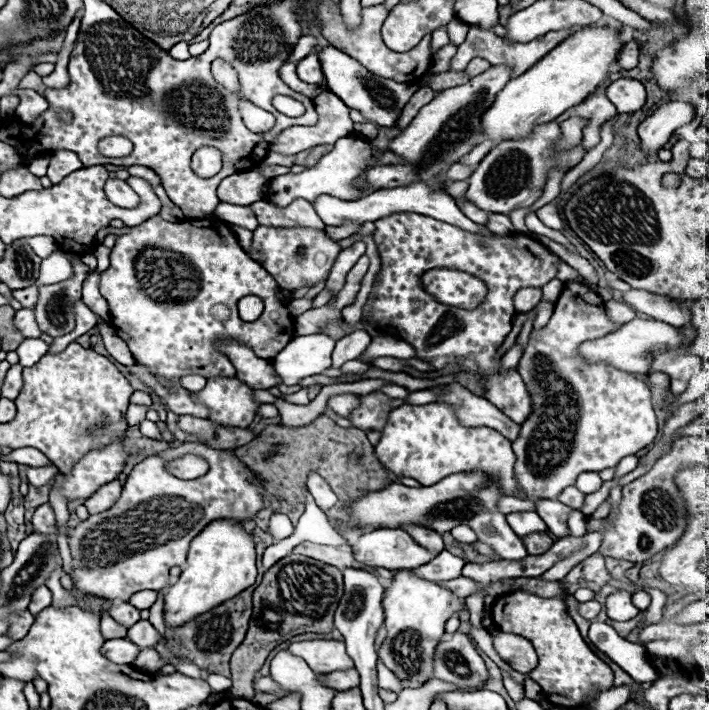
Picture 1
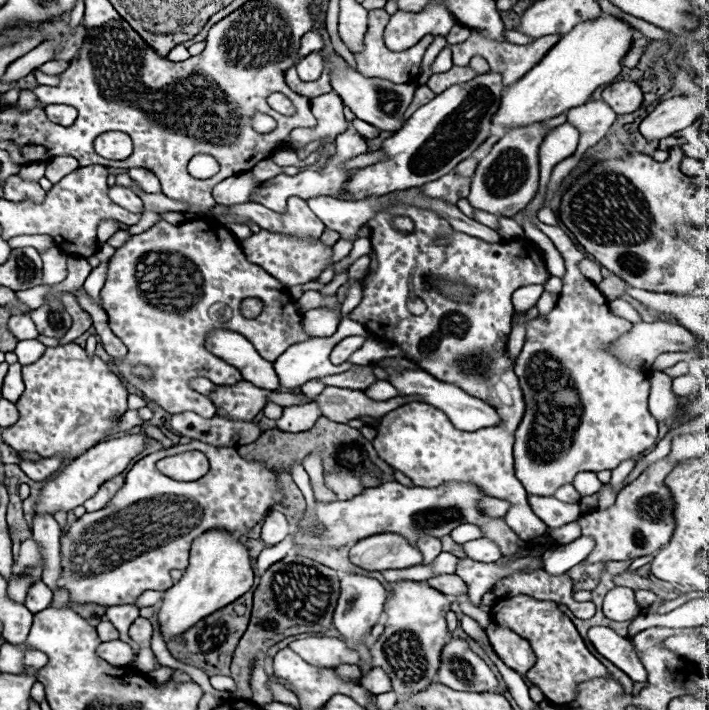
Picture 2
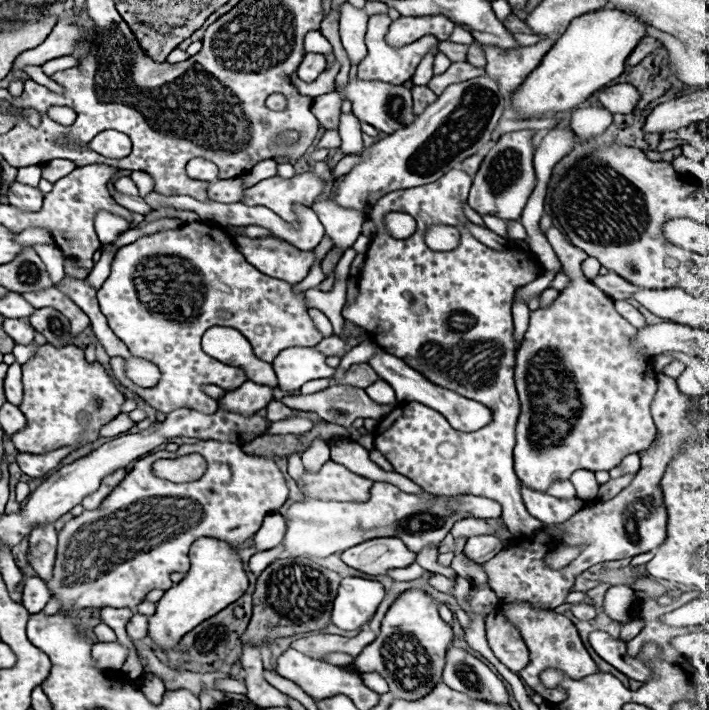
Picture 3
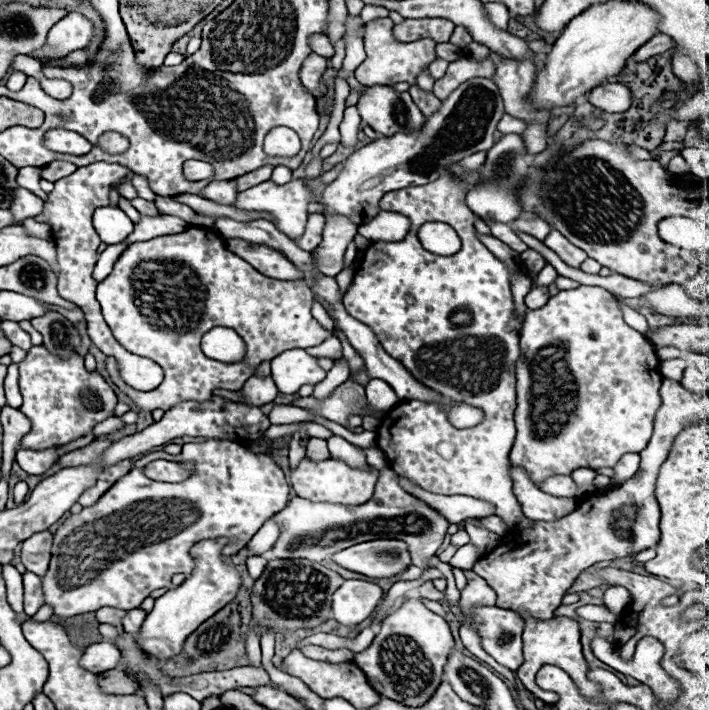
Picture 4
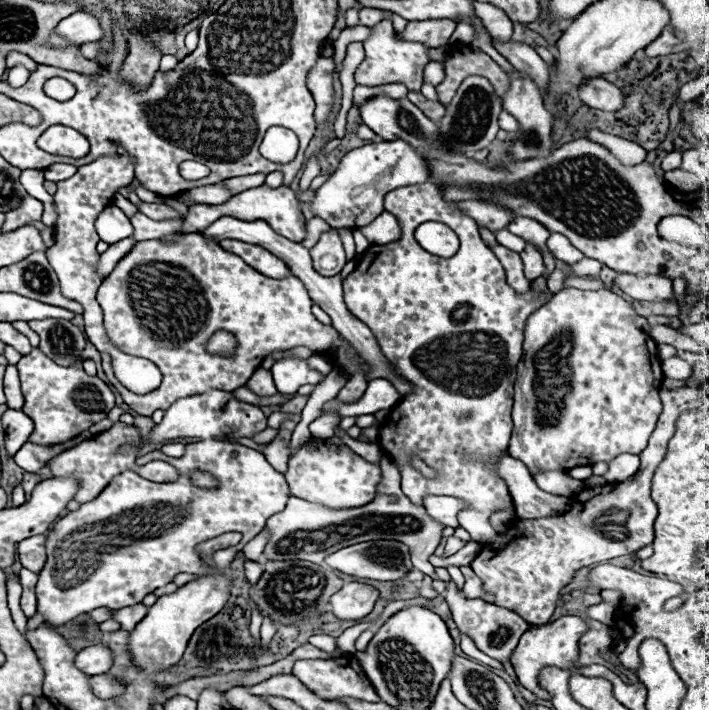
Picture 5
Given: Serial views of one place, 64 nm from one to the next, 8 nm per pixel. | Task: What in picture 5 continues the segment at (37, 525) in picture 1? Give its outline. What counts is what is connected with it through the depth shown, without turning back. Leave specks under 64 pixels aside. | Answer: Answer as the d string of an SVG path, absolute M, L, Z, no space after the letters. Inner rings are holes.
M38 534L32 538L26 538L24 542L18 544L18 554L20 554L20 562L24 568L28 570L42 570L44 562L46 562L46 548L44 548L46 536Z

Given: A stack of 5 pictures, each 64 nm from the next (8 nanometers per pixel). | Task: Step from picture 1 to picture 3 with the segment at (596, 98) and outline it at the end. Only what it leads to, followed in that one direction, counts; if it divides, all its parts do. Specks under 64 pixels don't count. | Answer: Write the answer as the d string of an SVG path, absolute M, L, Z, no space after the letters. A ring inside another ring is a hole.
M602 106L574 110L572 122L570 122L574 134L578 134L580 138L586 138L586 140L602 134L610 124L612 124L612 114L608 110L604 110Z

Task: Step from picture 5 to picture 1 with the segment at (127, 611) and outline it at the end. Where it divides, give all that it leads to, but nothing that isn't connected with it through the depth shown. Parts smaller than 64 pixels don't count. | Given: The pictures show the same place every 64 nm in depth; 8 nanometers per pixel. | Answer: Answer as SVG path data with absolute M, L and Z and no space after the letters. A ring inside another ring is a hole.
M138 620L132 628L128 628L128 638L140 648L152 648L160 636L148 620Z

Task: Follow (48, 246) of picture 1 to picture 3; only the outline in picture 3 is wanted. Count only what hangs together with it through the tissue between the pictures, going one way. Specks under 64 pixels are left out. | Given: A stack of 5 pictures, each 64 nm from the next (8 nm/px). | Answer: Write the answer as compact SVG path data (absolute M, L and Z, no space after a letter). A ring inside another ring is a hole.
M28 228L17 234L15 240L22 245L54 243L50 233L41 228Z

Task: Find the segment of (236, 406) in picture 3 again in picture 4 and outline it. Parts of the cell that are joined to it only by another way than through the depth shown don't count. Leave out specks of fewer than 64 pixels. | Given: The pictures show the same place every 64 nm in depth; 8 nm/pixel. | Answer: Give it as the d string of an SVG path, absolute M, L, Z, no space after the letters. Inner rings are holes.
M250 376L242 392L244 392L242 404L250 404L250 406L264 406L272 402L278 394L272 378L262 378L262 376Z

